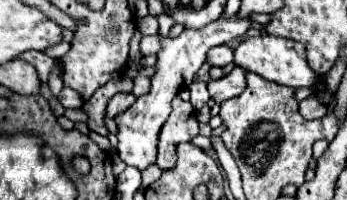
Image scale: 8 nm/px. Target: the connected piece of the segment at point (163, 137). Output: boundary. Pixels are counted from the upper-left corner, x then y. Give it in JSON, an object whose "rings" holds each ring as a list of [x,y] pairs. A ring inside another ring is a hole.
{"rings":[[[176,97],[176,101],[172,103],[172,113],[158,135],[156,163],[160,165],[160,169],[172,169],[172,165],[176,163],[176,145],[190,141],[190,137],[194,135],[198,135],[196,111],[192,109],[190,101]]]}

